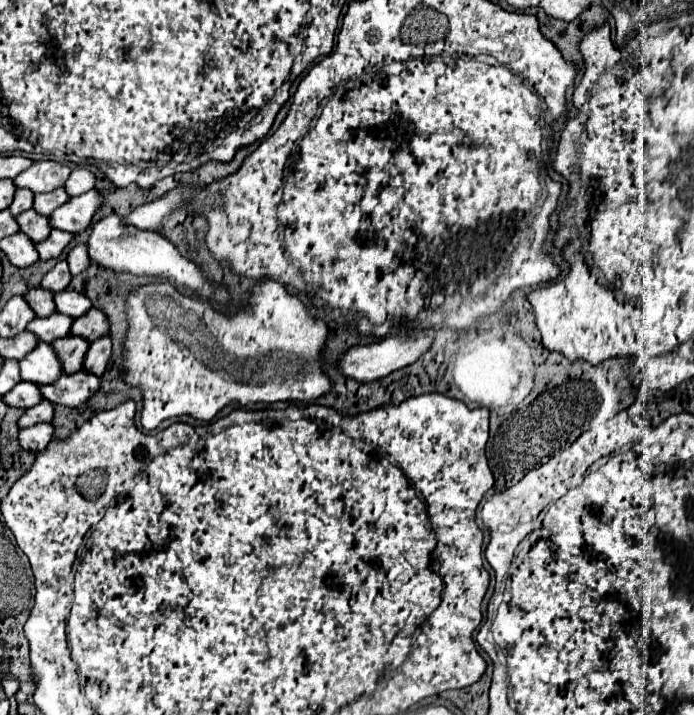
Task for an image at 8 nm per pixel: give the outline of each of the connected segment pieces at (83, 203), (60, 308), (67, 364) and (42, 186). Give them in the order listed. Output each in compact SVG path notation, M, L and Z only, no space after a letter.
M88 191L78 197L70 197L62 207L54 209L48 217L48 223L52 229L68 231L68 233L80 233L88 229L92 215L100 209L102 195L98 191Z
M64 289L58 295L54 295L54 305L56 305L56 313L68 315L72 319L82 317L92 307L92 303L82 293L70 289Z
M62 337L52 343L58 359L62 359L62 371L66 375L72 375L82 369L82 359L88 349L88 341L82 337Z
M36 161L14 179L14 185L18 189L30 189L32 193L48 193L62 187L70 171L68 165L56 161Z

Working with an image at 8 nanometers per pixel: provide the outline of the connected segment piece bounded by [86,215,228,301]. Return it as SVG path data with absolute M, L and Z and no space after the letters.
M108 215L108 217L100 219L98 223L94 223L86 247L88 247L88 257L106 269L126 271L126 273L132 273L138 277L142 277L142 275L160 277L160 279L168 279L170 283L174 281L178 285L186 285L192 291L200 293L202 297L214 297L218 301L228 299L228 291L224 287L214 287L202 275L200 267L194 261L182 257L168 239L164 239L162 235L158 235L154 231L140 231L136 227L124 225L118 215Z

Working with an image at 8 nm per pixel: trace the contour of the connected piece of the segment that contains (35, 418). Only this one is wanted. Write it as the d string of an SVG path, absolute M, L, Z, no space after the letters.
M42 399L42 403L24 411L24 415L18 419L18 427L24 429L24 427L36 425L40 421L52 421L52 415L54 415L54 407L50 405L50 401Z

